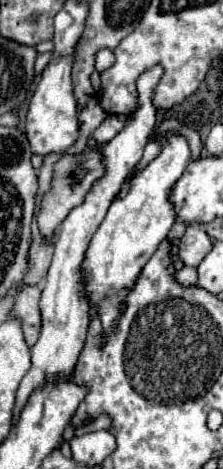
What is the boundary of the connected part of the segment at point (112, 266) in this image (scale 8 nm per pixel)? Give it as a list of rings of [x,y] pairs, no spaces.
[[[180,134],[166,136],[162,144],[164,148],[160,156],[132,178],[130,192],[124,198],[112,202],[80,264],[80,274],[84,278],[84,296],[90,304],[90,318],[100,318],[104,338],[112,334],[124,298],[140,278],[144,264],[152,258],[158,244],[166,238],[168,230],[176,222],[174,206],[170,204],[168,196],[174,182],[182,176],[184,168],[190,162],[190,148],[186,138]]]

